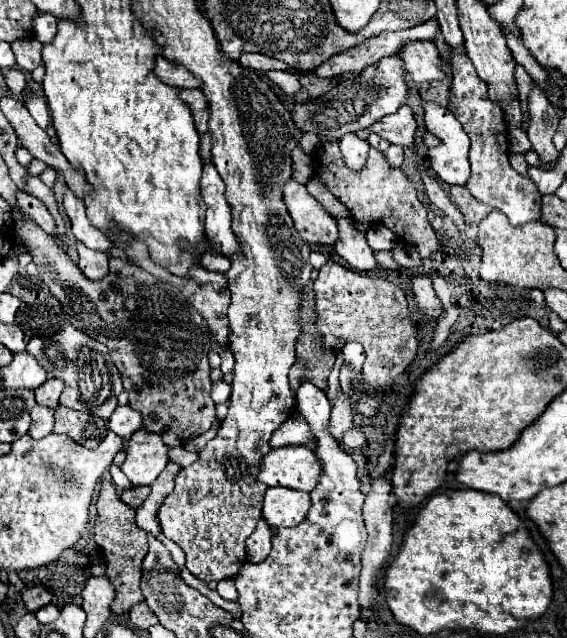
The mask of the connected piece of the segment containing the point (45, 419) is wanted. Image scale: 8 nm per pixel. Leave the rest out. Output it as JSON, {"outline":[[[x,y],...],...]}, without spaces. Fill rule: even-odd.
{"outline":[[[35,405],[31,409],[31,429],[29,429],[29,435],[31,439],[43,439],[45,435],[49,435],[53,431],[53,409],[49,407],[43,407],[43,405]]]}

